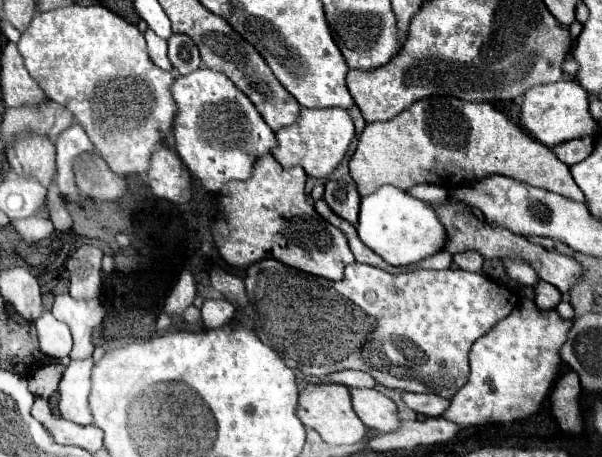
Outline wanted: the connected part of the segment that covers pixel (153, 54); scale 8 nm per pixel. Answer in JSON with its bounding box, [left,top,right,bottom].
[146,30,172,70]

